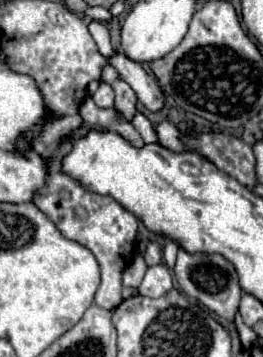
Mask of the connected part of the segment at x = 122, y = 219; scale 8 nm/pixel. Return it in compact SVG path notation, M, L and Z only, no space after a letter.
M80 126L76 132L70 134L70 138L64 138L56 148L52 148L46 156L46 184L34 194L34 204L38 206L40 212L44 212L60 230L60 234L68 240L74 240L82 246L86 246L94 258L100 264L102 272L102 284L96 292L94 304L100 308L116 308L122 302L122 272L126 268L126 258L122 254L134 254L134 244L136 244L136 234L138 234L138 218L124 210L112 196L102 196L86 186L82 186L78 180L70 178L68 174L62 172L62 158L72 150L72 140L84 138L90 130L100 130L104 132L106 128L102 126Z

